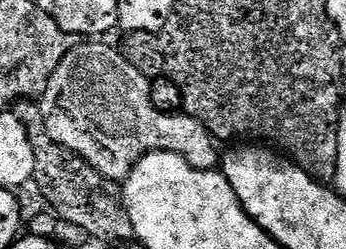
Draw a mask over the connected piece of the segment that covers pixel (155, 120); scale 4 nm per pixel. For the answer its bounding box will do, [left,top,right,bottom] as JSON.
[39,42,219,181]

